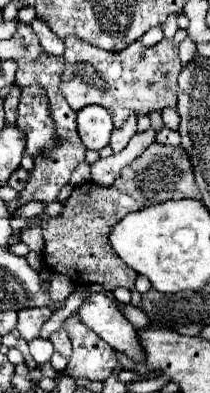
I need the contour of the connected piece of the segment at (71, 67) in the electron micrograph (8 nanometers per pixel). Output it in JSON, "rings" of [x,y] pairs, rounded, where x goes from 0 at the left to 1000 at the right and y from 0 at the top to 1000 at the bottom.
{"rings":[[[857,74],[829,99],[781,99],[733,120],[686,120],[667,104],[638,104],[571,135],[486,130],[371,94],[314,94],[314,181],[295,191],[295,242],[352,282],[381,282],[410,267],[486,267],[524,282],[543,323],[581,313],[629,288],[714,288],[771,282],[790,272],[838,272],[848,242],[848,186],[867,181],[848,150],[848,109],[886,94],[886,79]]]}

